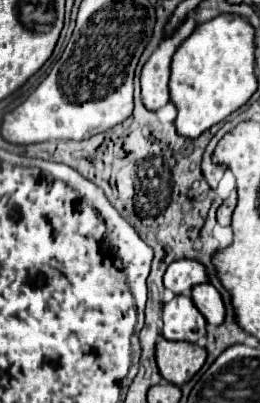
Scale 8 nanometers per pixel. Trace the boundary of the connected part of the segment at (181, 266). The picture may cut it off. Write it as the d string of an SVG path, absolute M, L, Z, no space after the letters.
M176 260L164 274L164 286L174 294L188 294L192 286L208 282L206 268L196 260Z

